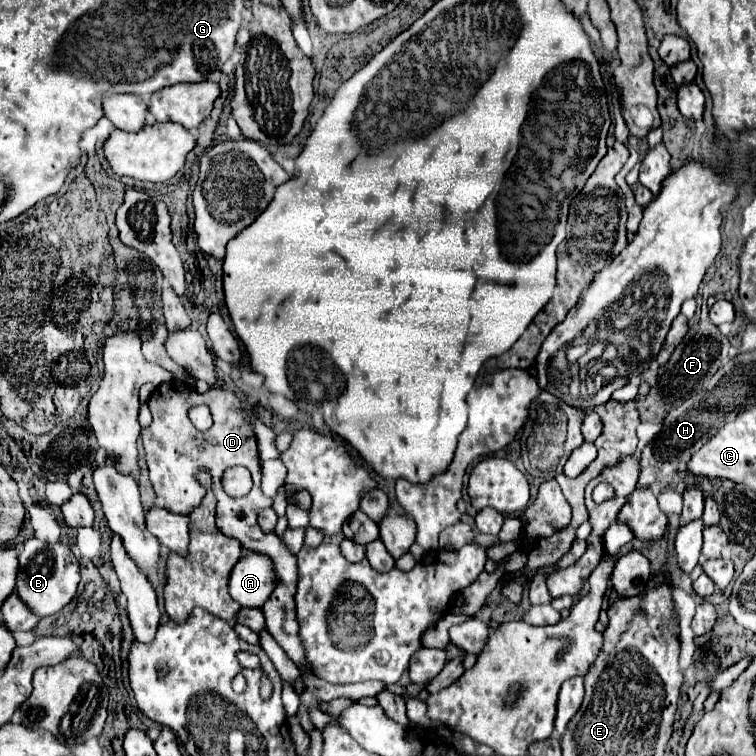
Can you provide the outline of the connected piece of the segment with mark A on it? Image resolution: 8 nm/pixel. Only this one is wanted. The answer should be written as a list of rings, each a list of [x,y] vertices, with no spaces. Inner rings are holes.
[[[246,554],[230,572],[228,594],[242,608],[260,608],[274,590],[274,570],[264,554]]]

